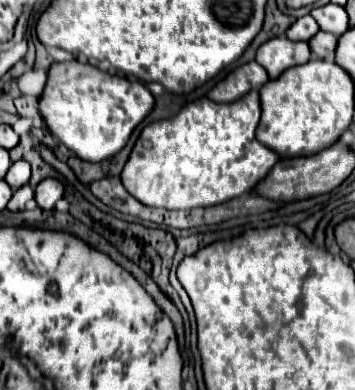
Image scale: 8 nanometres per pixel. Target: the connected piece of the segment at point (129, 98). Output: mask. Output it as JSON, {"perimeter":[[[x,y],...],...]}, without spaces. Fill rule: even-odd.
{"perimeter":[[[77,60],[55,62],[39,98],[39,110],[49,132],[85,162],[103,162],[121,152],[133,130],[149,116],[153,104],[155,98],[143,82],[111,76]]]}

